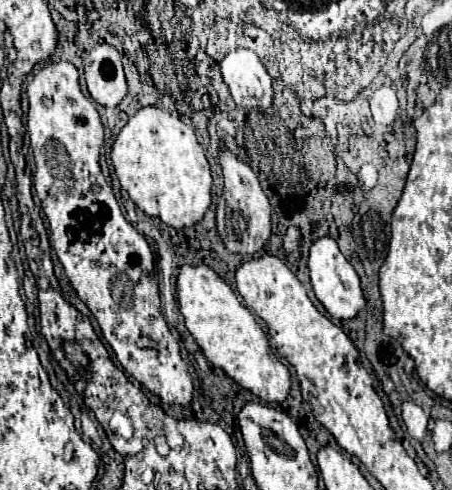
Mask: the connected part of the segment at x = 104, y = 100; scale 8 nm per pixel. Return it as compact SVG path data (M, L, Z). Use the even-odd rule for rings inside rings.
M95 45L83 61L89 95L103 107L115 107L127 93L123 55L113 45Z

